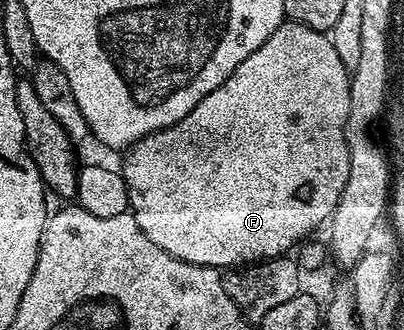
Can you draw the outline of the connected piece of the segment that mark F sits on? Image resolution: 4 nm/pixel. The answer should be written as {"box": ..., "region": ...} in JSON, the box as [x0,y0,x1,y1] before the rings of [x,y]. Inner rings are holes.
{"box":[123,20,350,267],"region":[[[286,20],[259,47],[259,51],[251,51],[235,71],[211,95],[202,99],[183,120],[171,127],[161,129],[157,133],[139,139],[129,146],[125,157],[123,176],[129,192],[129,208],[134,219],[139,223],[143,235],[151,239],[151,243],[159,243],[163,251],[196,265],[214,267],[240,267],[256,263],[271,257],[288,254],[294,247],[300,246],[317,228],[330,220],[339,203],[339,195],[343,195],[343,187],[347,187],[347,171],[349,170],[349,152],[345,142],[347,127],[347,111],[349,110],[349,78],[350,70],[345,68],[343,59],[335,47],[331,47],[328,36],[322,30],[300,25],[298,21]]]}

